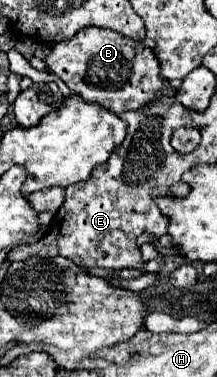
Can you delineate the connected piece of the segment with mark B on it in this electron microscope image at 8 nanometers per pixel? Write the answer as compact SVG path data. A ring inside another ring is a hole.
M81 29L79 33L75 33L71 41L51 47L51 53L45 57L45 69L47 73L53 73L59 79L63 79L65 85L73 93L77 93L83 101L97 103L115 115L123 111L143 109L149 101L159 99L163 93L165 95L177 93L177 89L173 89L167 81L159 81L159 63L155 61L155 55L151 53L151 49L147 49L143 43L129 41L121 33L115 33L111 29Z

